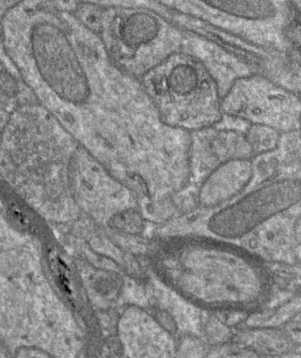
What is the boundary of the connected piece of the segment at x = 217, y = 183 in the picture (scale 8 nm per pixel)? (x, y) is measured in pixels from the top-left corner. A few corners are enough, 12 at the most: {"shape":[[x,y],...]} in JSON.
{"shape":[[231,159],[204,181],[198,203],[218,204],[243,189],[250,159]]}

